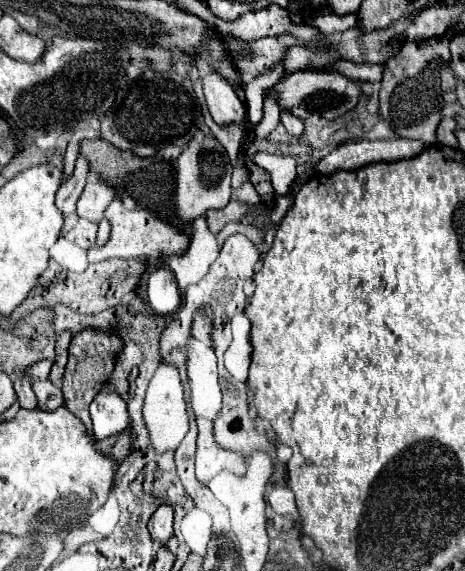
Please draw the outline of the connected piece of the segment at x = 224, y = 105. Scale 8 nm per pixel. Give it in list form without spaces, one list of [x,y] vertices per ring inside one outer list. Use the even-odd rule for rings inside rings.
[[[210,72],[202,78],[202,90],[216,124],[244,122],[244,104],[240,104],[240,98],[236,96],[232,84],[226,82],[218,72]]]

